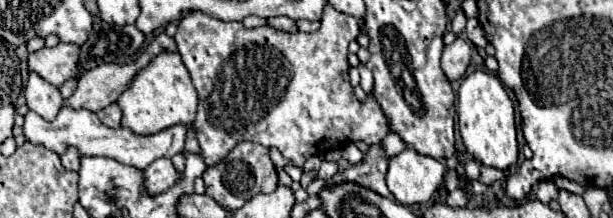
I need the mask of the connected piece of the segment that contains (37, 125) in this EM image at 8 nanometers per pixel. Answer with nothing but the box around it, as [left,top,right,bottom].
[23,107,193,169]

